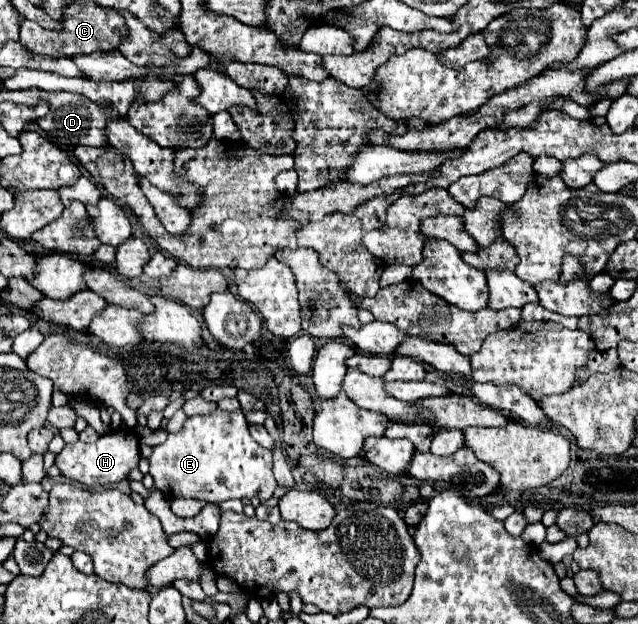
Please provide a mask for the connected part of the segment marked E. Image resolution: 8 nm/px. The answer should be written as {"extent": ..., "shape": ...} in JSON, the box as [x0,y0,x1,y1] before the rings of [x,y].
{"extent":[150,410,278,502],"shape":[[[216,410],[210,416],[188,418],[184,428],[168,434],[164,444],[152,448],[150,474],[154,486],[168,498],[196,498],[224,502],[230,498],[268,500],[278,486],[272,474],[272,452],[262,448],[248,432],[242,410]]]}

